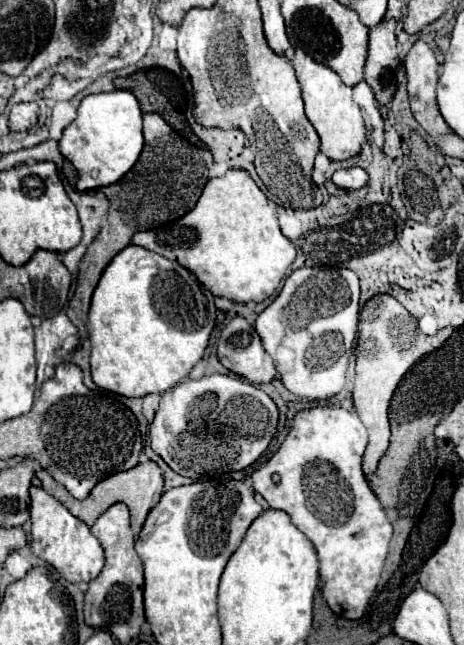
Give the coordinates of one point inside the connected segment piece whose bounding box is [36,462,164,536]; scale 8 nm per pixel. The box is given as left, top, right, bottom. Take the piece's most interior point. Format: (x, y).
(140, 488)

